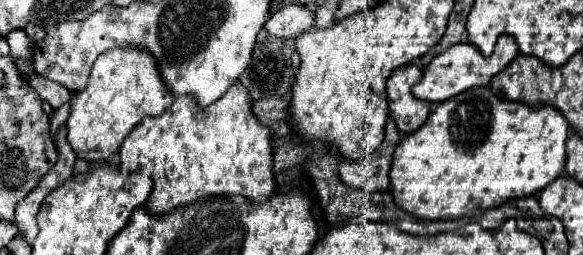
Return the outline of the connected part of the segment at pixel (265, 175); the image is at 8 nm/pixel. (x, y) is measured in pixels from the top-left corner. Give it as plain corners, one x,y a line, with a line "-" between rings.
237,82
237,84
233,84
231,86
231,90
227,90
227,94
223,94
223,98
219,98
219,102
213,102
207,110
203,110
203,108
199,108
191,98
185,98
185,96
179,96
175,102
173,102
173,106
171,108
167,108
159,118
143,118
133,130
131,130
131,134
125,138
125,142
123,142
123,146
121,146
121,170
123,172
135,172
137,170
137,166
141,168
141,172
147,172
151,178
153,178
153,192
151,192
151,196
147,198
147,202
143,204
143,206
139,207
144,207
146,210
149,210
151,214
167,214
167,212
171,212
171,210
175,210
177,206
187,206
187,204
193,204
193,202
197,202
197,200
203,200
203,198
207,198
207,196
243,196
243,198
247,198
247,200
251,200
251,202
255,202
255,204
263,204
265,200
269,200
269,196
275,192
275,178
273,178
273,168
271,168
271,130
267,128
267,126
263,126
263,124
259,124
259,120
255,118
255,114
251,112
251,98
249,98
249,94
247,94
247,90

